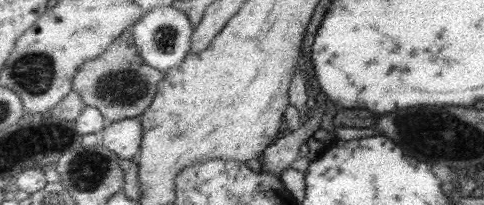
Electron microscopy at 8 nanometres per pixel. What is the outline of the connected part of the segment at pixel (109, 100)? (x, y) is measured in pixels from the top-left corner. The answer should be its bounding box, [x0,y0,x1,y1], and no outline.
[73,28,165,122]

